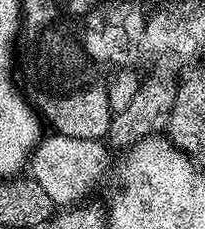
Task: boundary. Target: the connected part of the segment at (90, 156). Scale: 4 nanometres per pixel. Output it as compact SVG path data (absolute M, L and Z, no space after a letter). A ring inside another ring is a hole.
M56 132L50 135L50 138L49 135L42 137L29 155L27 170L39 188L51 196L54 207L68 208L92 195L89 193L96 188L97 181L104 176L109 166L110 151L104 141L75 140L75 136L63 136Z

